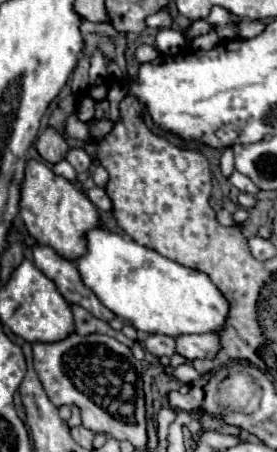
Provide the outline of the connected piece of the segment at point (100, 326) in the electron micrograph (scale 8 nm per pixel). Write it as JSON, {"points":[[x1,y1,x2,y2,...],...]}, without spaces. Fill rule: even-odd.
{"points":[[71,306,71,310,73,310,73,316,75,316,75,332,77,332,77,334,85,336,85,334,97,332,97,334,113,336,113,338,117,338,119,342,123,342,123,344,127,344,127,346,133,344,133,342,131,342,129,338,125,338,121,332,115,332,105,320,99,320,99,318,95,318,93,314,89,314,83,306]]}

